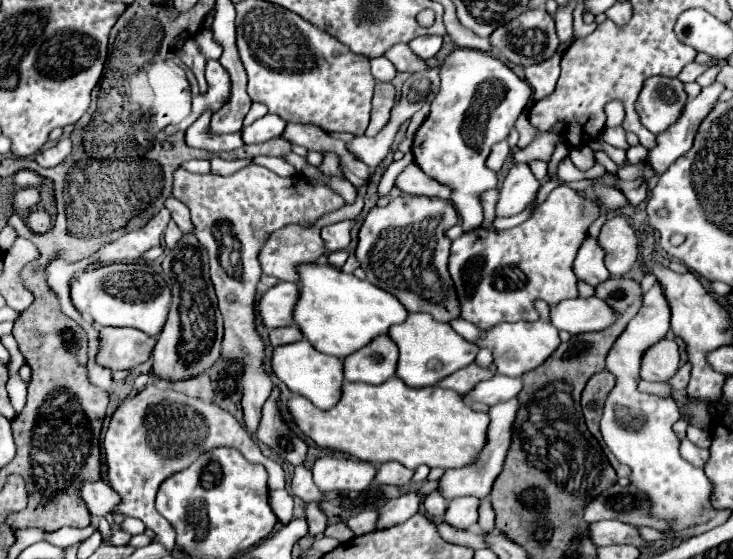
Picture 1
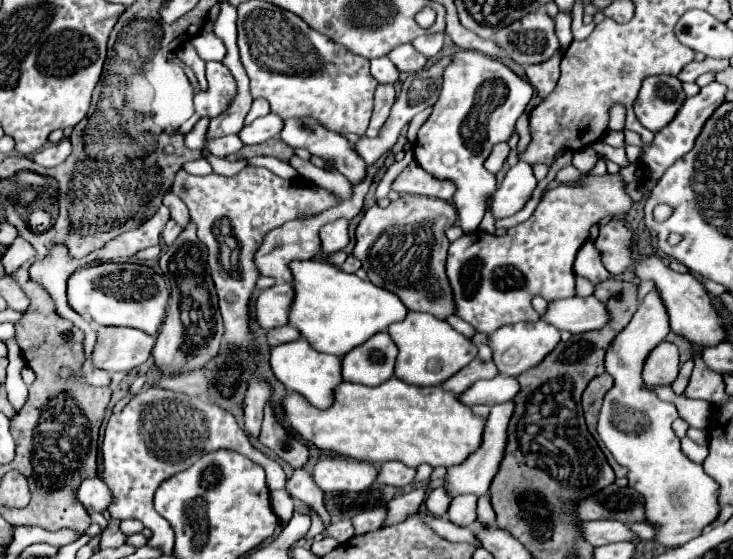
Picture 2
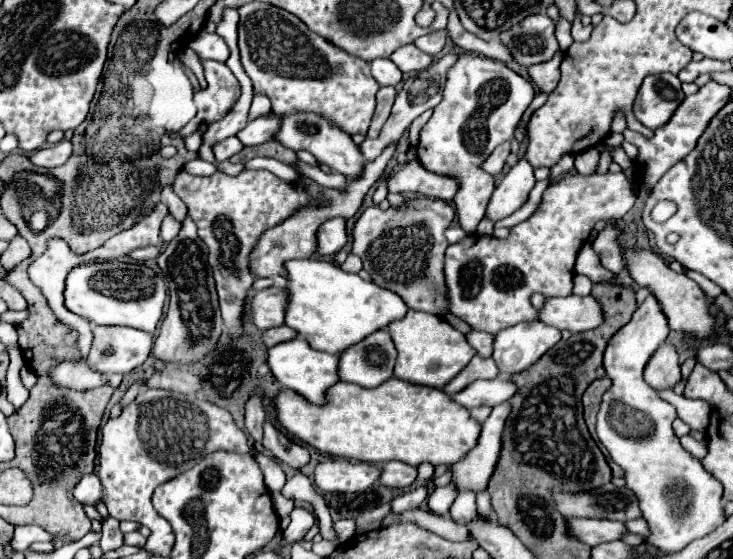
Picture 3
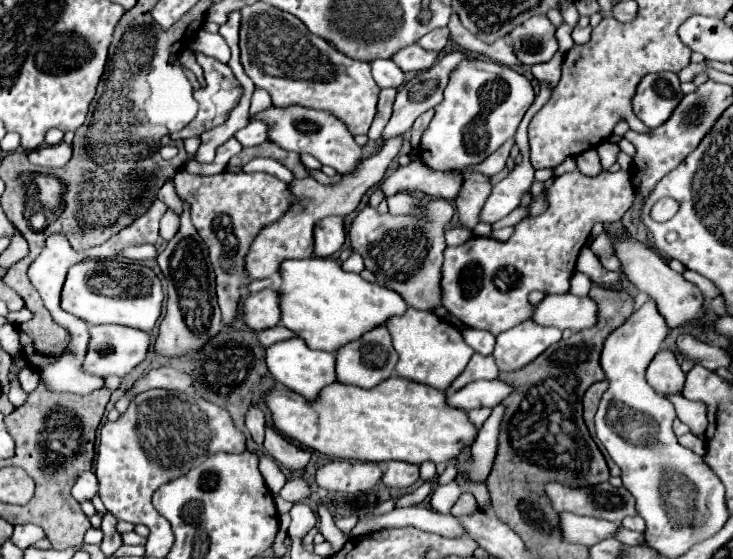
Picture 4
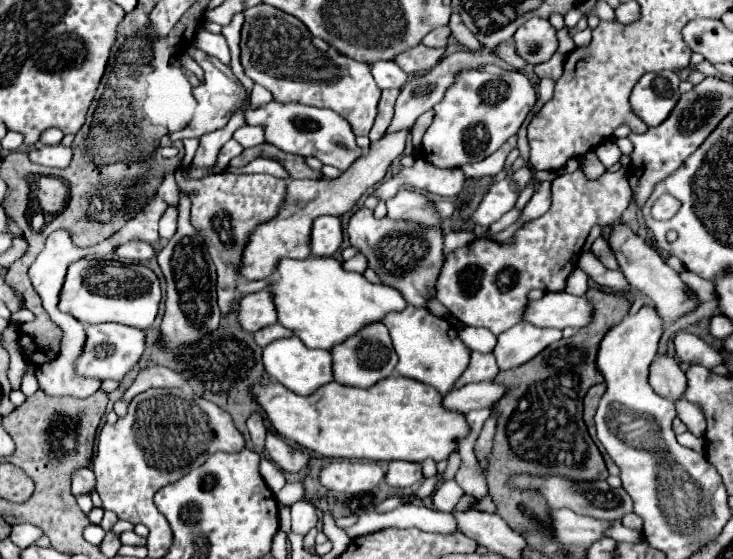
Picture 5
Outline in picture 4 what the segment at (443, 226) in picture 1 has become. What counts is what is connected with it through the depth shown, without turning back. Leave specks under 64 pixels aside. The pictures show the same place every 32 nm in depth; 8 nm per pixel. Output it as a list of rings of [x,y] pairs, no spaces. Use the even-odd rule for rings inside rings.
[[[434,198],[434,200],[424,200],[424,220],[416,220],[416,216],[392,216],[390,212],[386,214],[378,214],[376,208],[364,208],[352,222],[350,226],[350,240],[352,240],[352,250],[356,254],[360,254],[364,258],[364,266],[366,270],[370,270],[376,276],[376,282],[384,288],[390,288],[394,292],[398,292],[404,302],[416,310],[432,310],[438,308],[440,302],[440,272],[442,272],[442,252],[446,248],[446,240],[444,240],[444,230],[448,226],[448,222],[454,216],[454,206],[452,202]]]

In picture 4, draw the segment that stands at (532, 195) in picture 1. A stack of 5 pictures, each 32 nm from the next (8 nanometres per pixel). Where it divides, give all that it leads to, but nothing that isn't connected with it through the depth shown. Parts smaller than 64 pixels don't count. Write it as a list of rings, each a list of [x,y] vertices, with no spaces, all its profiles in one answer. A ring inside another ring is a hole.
[[[540,84],[536,100],[532,102],[532,108],[526,112],[526,116],[522,119],[515,133],[515,142],[519,147],[522,155],[522,162],[514,166],[514,170],[492,188],[490,198],[486,200],[484,208],[482,208],[482,222],[498,222],[500,218],[508,216],[512,210],[516,210],[520,206],[522,196],[532,188],[534,182],[534,168],[529,160],[529,142],[528,142],[528,125],[532,120],[532,116],[548,102],[552,90],[546,84]]]

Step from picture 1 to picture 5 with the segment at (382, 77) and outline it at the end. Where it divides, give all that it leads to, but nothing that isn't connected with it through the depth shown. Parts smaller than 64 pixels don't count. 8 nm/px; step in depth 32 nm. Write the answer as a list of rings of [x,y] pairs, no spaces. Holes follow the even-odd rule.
[[[380,60],[372,64],[372,76],[378,84],[378,88],[402,88],[406,82],[406,74],[392,62],[392,60]]]

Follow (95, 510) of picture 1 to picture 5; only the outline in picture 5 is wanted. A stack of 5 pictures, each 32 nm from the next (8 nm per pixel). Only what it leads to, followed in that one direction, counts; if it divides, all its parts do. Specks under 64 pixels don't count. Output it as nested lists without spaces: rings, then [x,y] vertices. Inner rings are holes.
[[[82,468],[76,471],[72,476],[71,491],[74,496],[84,496],[84,494],[92,494],[94,492],[94,472],[90,468]]]

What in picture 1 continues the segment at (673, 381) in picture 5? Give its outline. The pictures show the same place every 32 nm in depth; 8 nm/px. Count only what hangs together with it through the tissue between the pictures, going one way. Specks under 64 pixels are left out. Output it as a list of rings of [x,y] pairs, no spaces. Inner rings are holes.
[[[658,340],[644,352],[640,376],[650,382],[668,382],[678,372],[678,346],[674,340]]]

